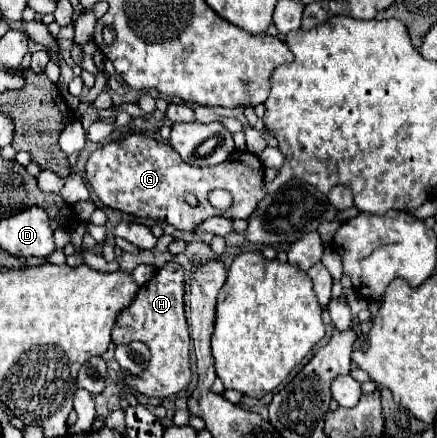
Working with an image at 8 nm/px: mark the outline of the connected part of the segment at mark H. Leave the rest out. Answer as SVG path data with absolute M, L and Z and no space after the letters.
M167 262L155 276L143 284L131 302L129 308L123 310L121 318L113 328L115 344L131 344L143 342L151 352L149 366L135 376L129 386L145 396L167 398L179 394L187 388L191 380L189 368L189 326L185 320L185 270L177 262Z

